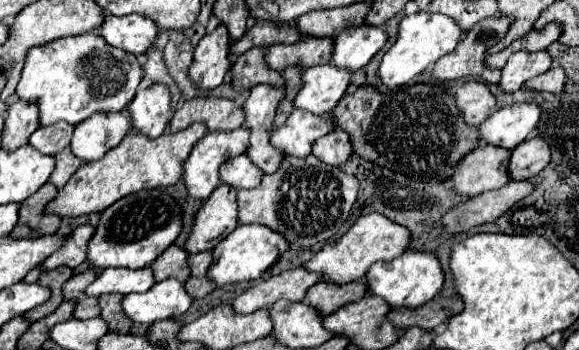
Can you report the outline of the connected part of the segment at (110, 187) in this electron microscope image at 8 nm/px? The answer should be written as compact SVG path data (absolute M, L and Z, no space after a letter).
M191 124L177 134L163 134L155 140L145 140L141 134L127 134L119 146L109 150L101 160L83 164L69 182L59 190L57 198L47 204L45 212L59 218L79 218L87 214L99 214L117 200L135 194L139 190L153 190L173 186L181 180L181 164L193 150L197 140L205 136L203 124Z

